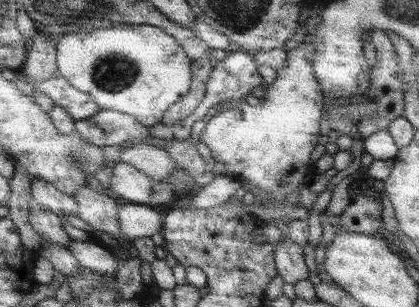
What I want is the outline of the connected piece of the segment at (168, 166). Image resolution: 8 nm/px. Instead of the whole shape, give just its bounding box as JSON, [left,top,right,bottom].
[119,143,176,183]

